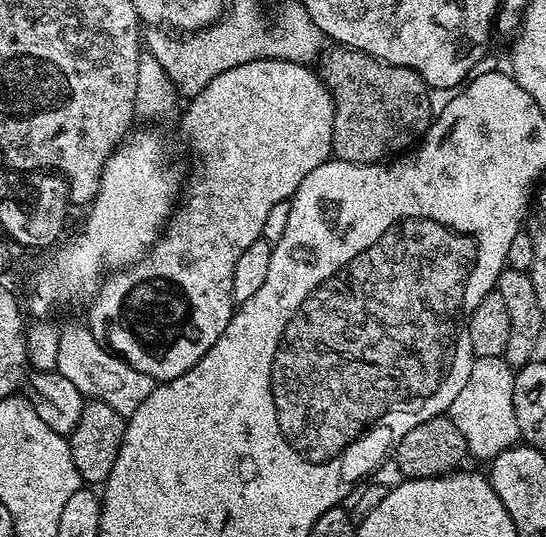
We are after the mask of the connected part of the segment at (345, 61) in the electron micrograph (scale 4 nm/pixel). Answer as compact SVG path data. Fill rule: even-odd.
M352 48L332 49L322 53L317 71L335 103L331 143L334 159L350 164L381 164L414 149L427 135L433 119L427 83L405 66L387 64Z

